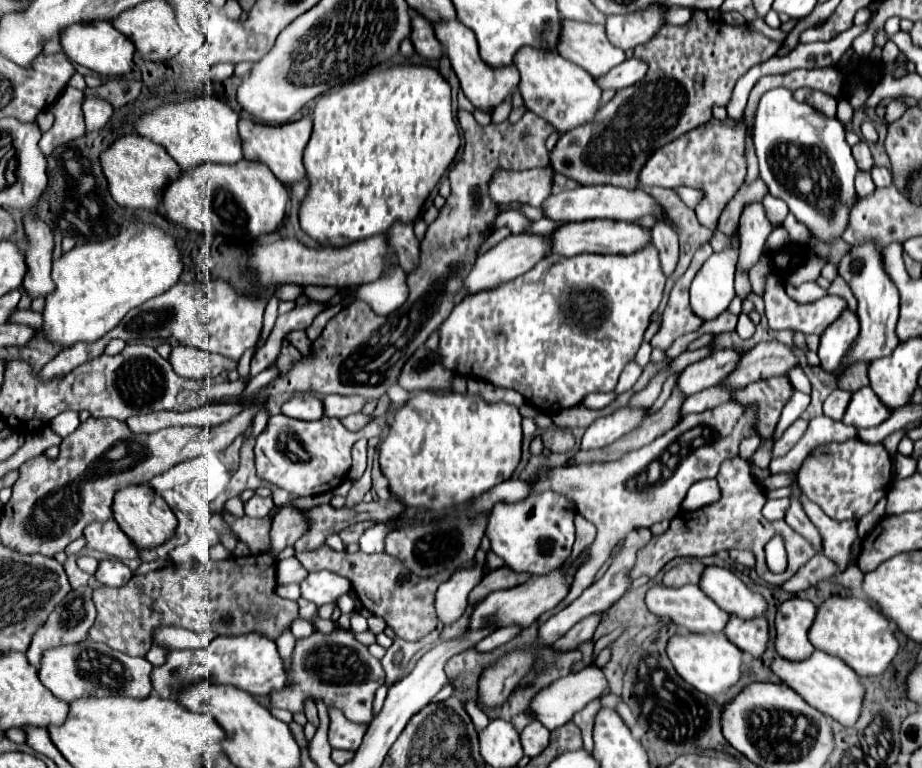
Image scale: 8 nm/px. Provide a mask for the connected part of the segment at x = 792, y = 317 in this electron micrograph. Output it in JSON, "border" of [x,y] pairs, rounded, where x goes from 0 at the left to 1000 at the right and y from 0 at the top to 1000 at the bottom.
{"border":[[[834,355],[830,361],[830,382],[828,382],[828,392],[830,392],[830,410],[835,426],[843,426],[843,428],[860,428],[860,431],[869,431],[873,436],[880,434],[893,434],[903,418],[910,415],[910,410],[914,408],[914,402],[919,402],[919,392],[914,392],[914,387],[908,384],[897,384],[880,397],[862,397],[862,392],[856,389],[847,366]]]}

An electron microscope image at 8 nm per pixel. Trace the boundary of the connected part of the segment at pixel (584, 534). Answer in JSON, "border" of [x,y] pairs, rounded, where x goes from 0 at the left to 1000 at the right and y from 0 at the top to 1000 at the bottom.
{"border":[[[626,671],[626,673],[624,673],[624,686],[626,686],[626,702],[624,702],[624,710],[621,710],[621,720],[619,720],[619,725],[613,730],[613,741],[617,738],[618,733],[621,733],[621,730],[626,728],[626,723],[630,720],[630,715],[634,715],[634,712],[645,702],[645,684],[639,681],[634,673]]]}

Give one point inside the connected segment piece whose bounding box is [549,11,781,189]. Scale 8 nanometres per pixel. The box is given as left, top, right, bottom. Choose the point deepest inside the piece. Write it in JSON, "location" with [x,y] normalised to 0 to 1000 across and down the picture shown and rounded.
{"location":[752,87]}

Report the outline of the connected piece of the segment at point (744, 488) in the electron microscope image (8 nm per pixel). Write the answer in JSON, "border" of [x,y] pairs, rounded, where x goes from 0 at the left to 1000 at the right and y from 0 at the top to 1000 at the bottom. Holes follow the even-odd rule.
{"border":[[[789,598],[782,605],[782,613],[778,618],[778,629],[782,637],[782,650],[756,663],[756,665],[739,665],[739,671],[734,671],[726,689],[717,697],[708,697],[706,704],[693,715],[689,736],[684,741],[684,754],[691,754],[695,749],[702,749],[704,754],[708,754],[728,728],[732,725],[767,725],[771,720],[780,720],[780,717],[793,717],[793,715],[812,715],[819,720],[821,725],[821,746],[825,754],[830,754],[836,762],[849,762],[851,757],[856,757],[860,751],[860,746],[871,738],[882,723],[886,723],[888,717],[880,710],[880,704],[867,699],[867,694],[862,694],[851,676],[845,678],[832,678],[825,671],[825,663],[832,652],[830,642],[825,642],[817,626],[817,621],[812,618],[812,603],[806,598]],[[841,694],[851,699],[851,712],[854,712],[854,725],[856,725],[856,736],[849,746],[841,749],[832,741],[830,736],[830,707],[834,704],[834,699],[838,699]]]}

